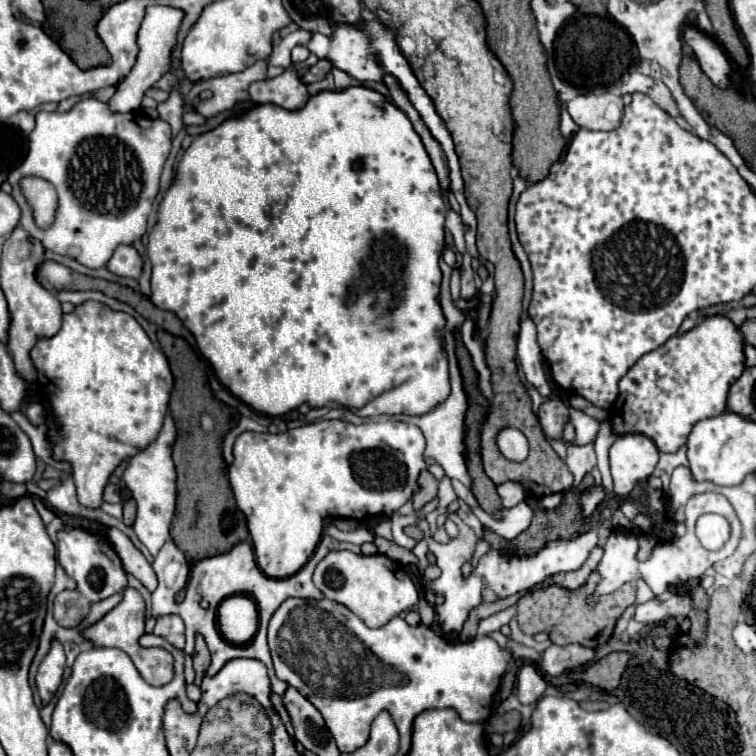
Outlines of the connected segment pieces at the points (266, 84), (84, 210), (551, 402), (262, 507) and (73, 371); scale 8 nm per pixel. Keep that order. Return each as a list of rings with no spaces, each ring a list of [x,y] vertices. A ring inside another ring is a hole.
[[[304,45],[294,47],[294,51],[291,53],[292,67],[288,67],[278,77],[256,81],[250,85],[248,91],[252,101],[256,105],[274,103],[282,109],[288,109],[288,111],[302,109],[308,103],[310,93],[296,73],[296,63],[304,61],[308,55],[310,53],[308,53],[308,49],[304,49]]]
[[[82,99],[66,113],[36,113],[36,127],[28,137],[28,155],[22,165],[8,175],[12,197],[22,209],[20,225],[32,237],[36,237],[44,245],[44,249],[52,249],[60,255],[72,257],[90,269],[106,267],[108,257],[112,257],[118,245],[132,245],[144,235],[152,203],[160,189],[160,175],[170,147],[172,135],[166,121],[148,119],[142,113],[108,113],[108,105],[96,99]],[[26,175],[50,179],[58,191],[60,209],[56,213],[52,229],[36,229],[36,223],[32,221],[32,211],[28,209],[28,203],[24,201],[18,185],[20,177]]]
[[[548,399],[546,403],[542,403],[538,419],[546,439],[560,439],[564,425],[570,421],[568,407],[562,399]]]
[[[322,419],[276,435],[242,433],[234,443],[234,463],[228,467],[228,479],[238,509],[246,515],[256,563],[262,573],[272,579],[286,579],[300,571],[320,541],[322,519],[326,515],[362,521],[400,509],[412,497],[420,471],[426,469],[422,453],[424,435],[416,425],[402,421],[368,421],[354,425],[340,419]]]
[[[86,301],[86,303],[78,305],[72,313],[64,315],[62,317],[62,329],[58,331],[58,335],[54,335],[52,339],[40,339],[36,343],[36,347],[32,349],[32,361],[38,369],[38,389],[50,401],[50,405],[52,405],[56,417],[58,417],[58,423],[62,425],[60,431],[50,431],[50,439],[54,443],[54,457],[64,459],[72,465],[72,479],[74,479],[74,485],[76,485],[76,495],[78,495],[80,505],[84,505],[88,509],[100,509],[102,491],[104,491],[104,487],[108,483],[108,477],[114,471],[114,467],[120,461],[132,457],[132,453],[138,453],[140,449],[144,449],[144,445],[148,445],[148,441],[152,441],[152,437],[156,437],[156,433],[160,433],[160,425],[164,421],[164,413],[166,413],[166,407],[168,407],[168,397],[170,397],[170,391],[174,387],[174,379],[172,379],[168,361],[166,361],[164,353],[154,347],[154,343],[148,339],[144,329],[130,315],[116,313],[116,311],[112,311],[112,309],[108,309],[100,303],[94,303],[94,301]]]

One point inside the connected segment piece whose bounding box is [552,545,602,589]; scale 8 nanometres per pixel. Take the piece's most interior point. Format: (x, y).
(574, 579)

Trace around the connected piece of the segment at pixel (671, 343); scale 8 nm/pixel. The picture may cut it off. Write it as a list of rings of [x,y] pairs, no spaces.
[[[708,317],[682,337],[670,337],[664,345],[644,355],[622,379],[620,395],[612,405],[608,419],[614,433],[642,433],[650,437],[664,453],[674,453],[684,445],[696,421],[716,417],[726,409],[726,397],[732,381],[744,371],[744,343],[738,329],[726,317]]]

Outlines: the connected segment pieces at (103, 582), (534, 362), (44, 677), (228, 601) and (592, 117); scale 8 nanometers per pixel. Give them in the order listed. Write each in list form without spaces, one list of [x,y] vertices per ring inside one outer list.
[[[64,529],[58,533],[58,561],[64,571],[76,581],[76,593],[86,613],[92,603],[120,593],[126,587],[126,573],[112,545],[106,539],[84,529]]]
[[[524,319],[518,333],[518,361],[526,381],[542,395],[550,397],[550,385],[544,375],[544,357],[536,341],[536,325],[532,319]]]
[[[54,641],[46,659],[40,663],[40,669],[36,675],[36,685],[38,685],[42,705],[48,705],[50,699],[56,695],[56,691],[62,683],[64,667],[66,667],[66,657],[62,651],[62,645],[58,641]]]
[[[230,595],[218,607],[218,629],[232,645],[248,643],[258,631],[258,609],[250,595]]]
[[[586,93],[568,103],[568,113],[574,123],[588,131],[612,131],[620,125],[624,103],[614,93]]]

